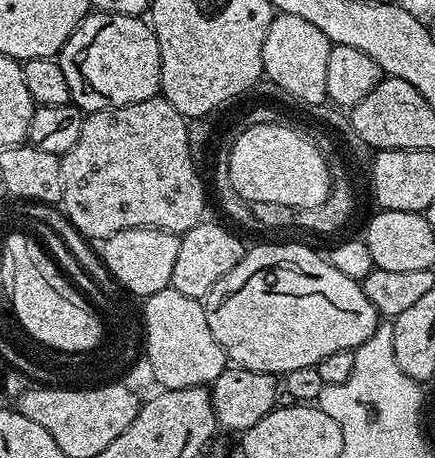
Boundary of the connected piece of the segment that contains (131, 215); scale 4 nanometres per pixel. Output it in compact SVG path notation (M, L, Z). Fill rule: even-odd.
M165 97L89 112L82 120L76 145L72 145L72 149L68 149L68 153L60 158L61 210L75 229L90 241L101 241L124 229L137 227L158 227L162 231L185 233L203 222L206 191L198 176L199 168L190 155L188 119Z

